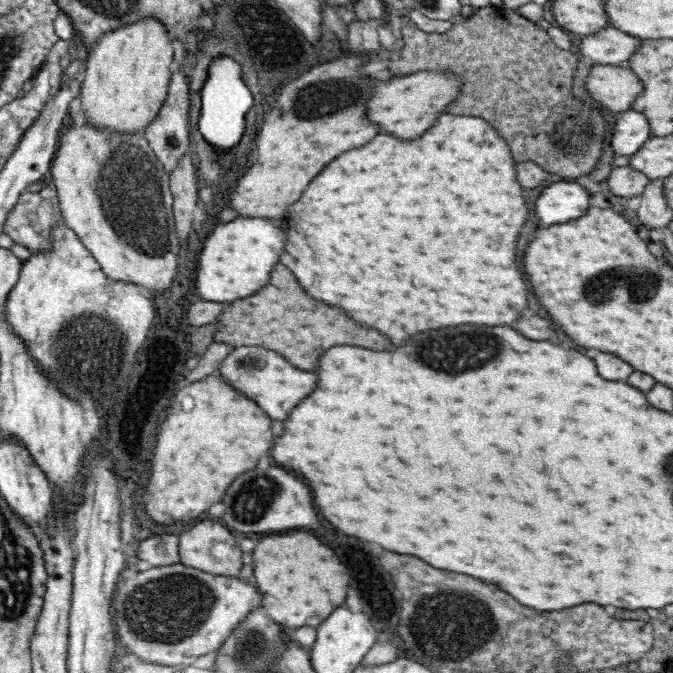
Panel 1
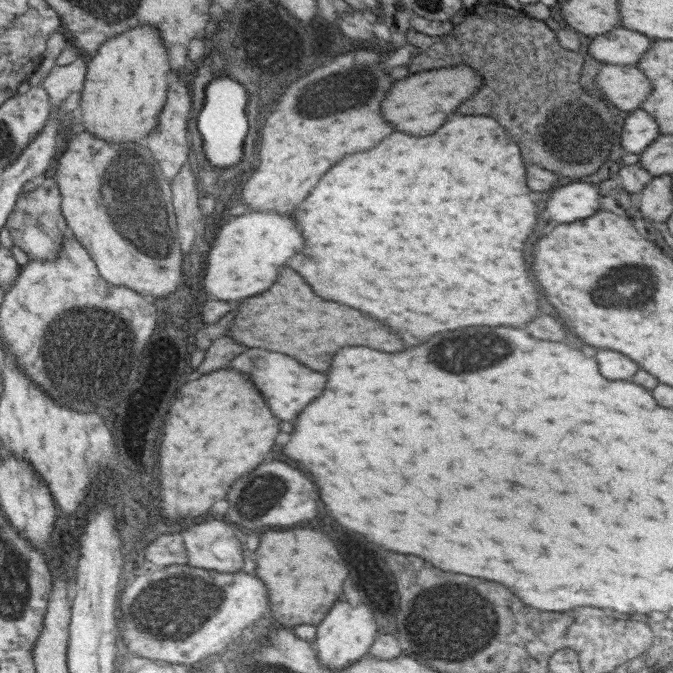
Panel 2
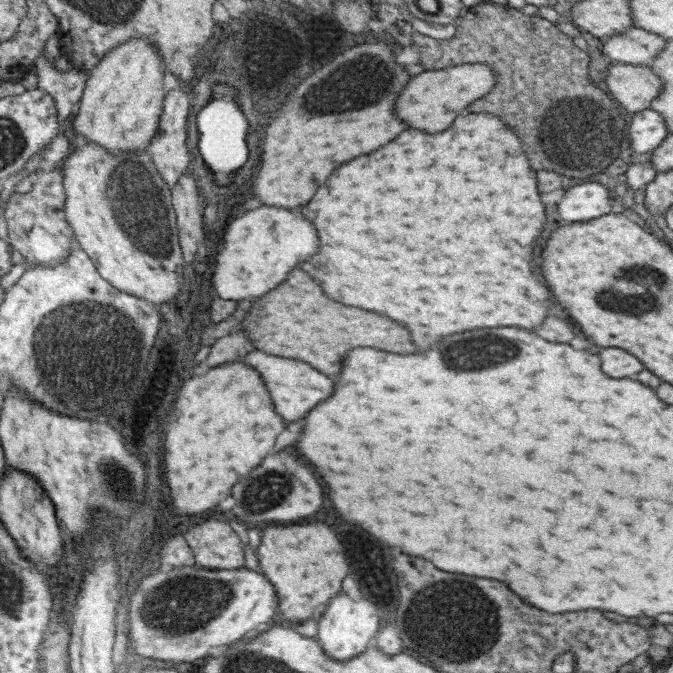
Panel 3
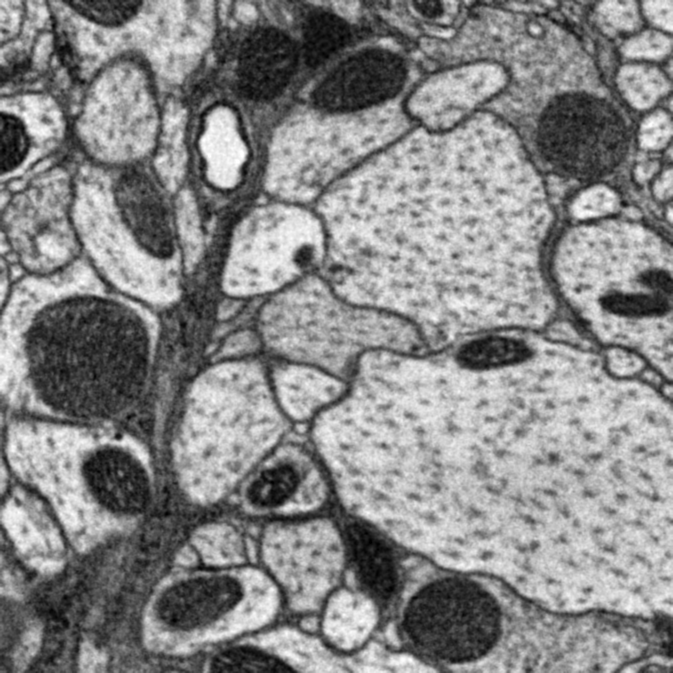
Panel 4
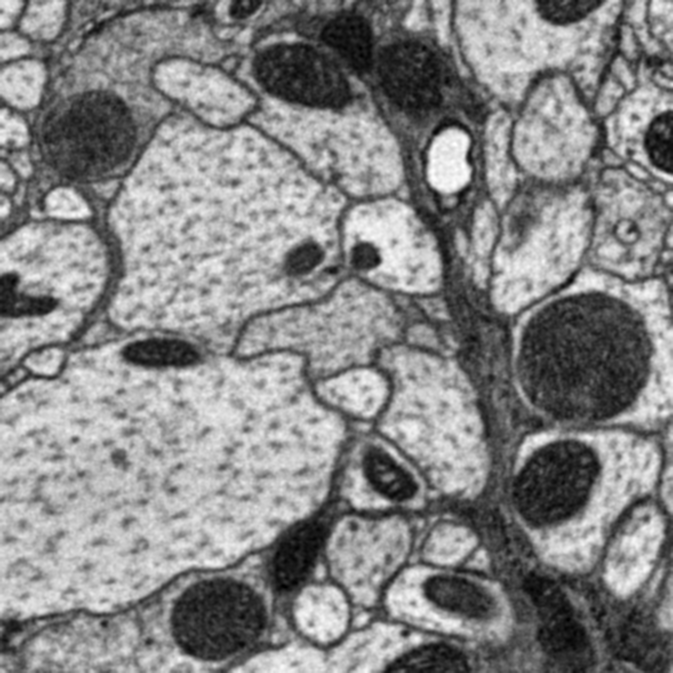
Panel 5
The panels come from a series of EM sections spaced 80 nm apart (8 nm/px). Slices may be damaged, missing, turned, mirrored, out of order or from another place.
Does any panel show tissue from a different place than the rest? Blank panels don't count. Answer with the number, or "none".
none

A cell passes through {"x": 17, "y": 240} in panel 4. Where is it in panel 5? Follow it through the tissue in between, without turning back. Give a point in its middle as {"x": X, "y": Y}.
{"x": 620, "y": 197}

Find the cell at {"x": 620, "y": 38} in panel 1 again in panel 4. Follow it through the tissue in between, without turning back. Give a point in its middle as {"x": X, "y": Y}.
{"x": 650, "y": 45}

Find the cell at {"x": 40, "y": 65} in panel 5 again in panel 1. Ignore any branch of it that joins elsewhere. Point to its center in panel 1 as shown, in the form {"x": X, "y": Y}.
{"x": 613, "y": 87}

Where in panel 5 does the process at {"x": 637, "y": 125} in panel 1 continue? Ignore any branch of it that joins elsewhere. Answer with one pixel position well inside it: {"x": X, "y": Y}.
{"x": 9, "y": 129}

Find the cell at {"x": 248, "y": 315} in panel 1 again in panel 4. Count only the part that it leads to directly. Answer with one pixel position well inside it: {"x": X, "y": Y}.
{"x": 305, "y": 323}

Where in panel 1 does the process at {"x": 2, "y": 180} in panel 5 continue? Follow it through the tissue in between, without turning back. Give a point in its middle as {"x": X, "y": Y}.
{"x": 653, "y": 211}

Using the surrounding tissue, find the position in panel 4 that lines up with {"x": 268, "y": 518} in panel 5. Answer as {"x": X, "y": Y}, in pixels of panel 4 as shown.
{"x": 404, "y": 518}

